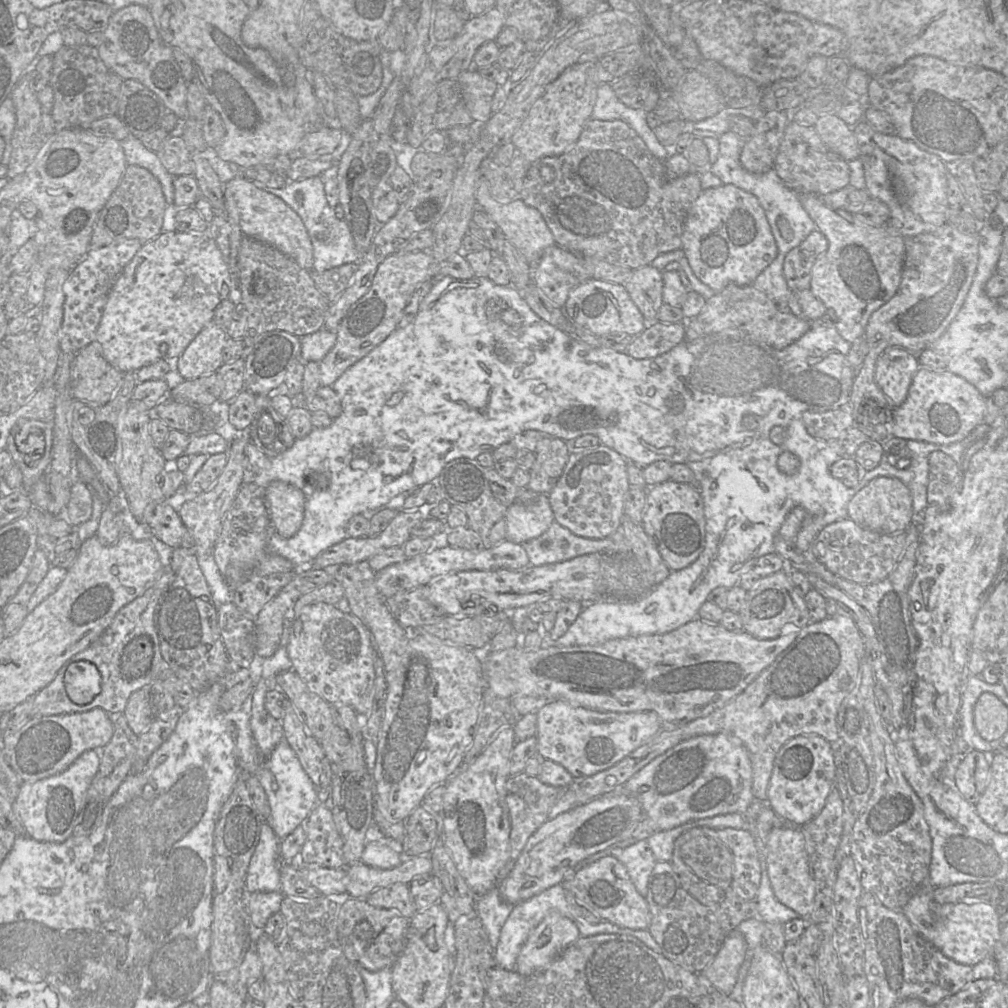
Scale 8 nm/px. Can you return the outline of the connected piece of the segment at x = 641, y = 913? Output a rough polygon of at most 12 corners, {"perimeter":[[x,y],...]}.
{"perimeter":[[615,857],[561,885],[604,921],[648,930],[651,914]]}

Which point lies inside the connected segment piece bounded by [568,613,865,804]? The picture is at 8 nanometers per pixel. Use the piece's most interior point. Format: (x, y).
(800, 693)

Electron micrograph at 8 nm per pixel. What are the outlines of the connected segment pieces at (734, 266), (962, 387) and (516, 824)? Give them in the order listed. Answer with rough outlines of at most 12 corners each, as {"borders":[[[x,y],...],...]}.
{"borders":[[[701,192],[681,249],[715,292],[778,255],[757,197]],[[920,367],[891,436],[948,445],[982,424],[986,397]],[[522,772],[506,781],[510,859],[548,820],[565,788]]]}

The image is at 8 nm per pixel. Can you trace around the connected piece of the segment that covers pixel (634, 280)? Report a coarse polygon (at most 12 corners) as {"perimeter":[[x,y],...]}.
{"perimeter":[[635,269],[624,286],[646,327],[658,322],[663,272]]}

